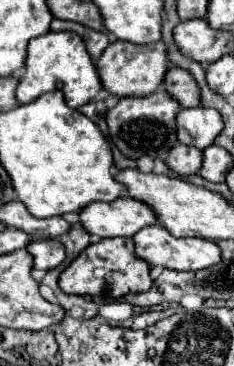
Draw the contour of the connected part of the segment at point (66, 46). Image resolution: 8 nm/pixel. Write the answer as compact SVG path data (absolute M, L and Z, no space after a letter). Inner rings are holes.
M46 32L28 44L26 74L24 78L20 78L16 98L20 100L20 104L28 104L36 100L40 94L52 90L62 90L68 106L72 108L80 108L88 104L102 90L98 68L94 66L84 40L76 32Z

